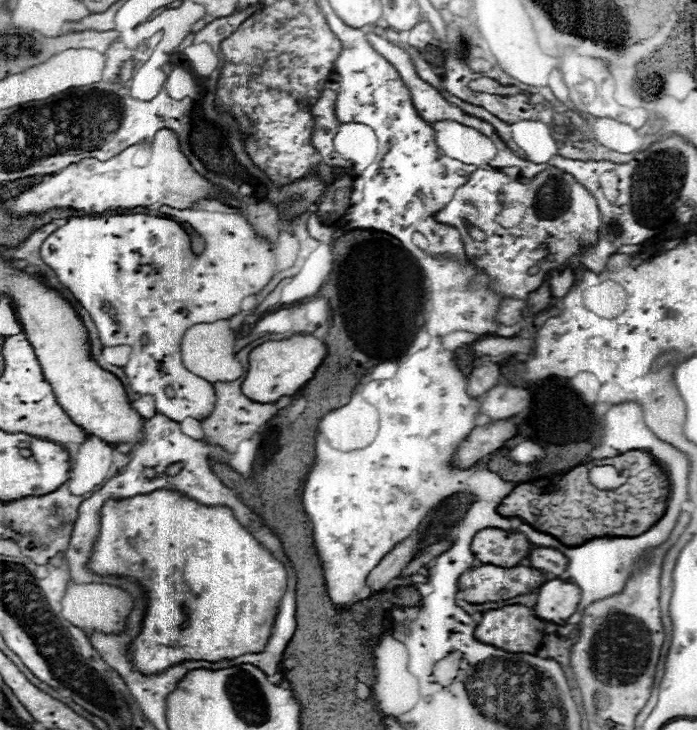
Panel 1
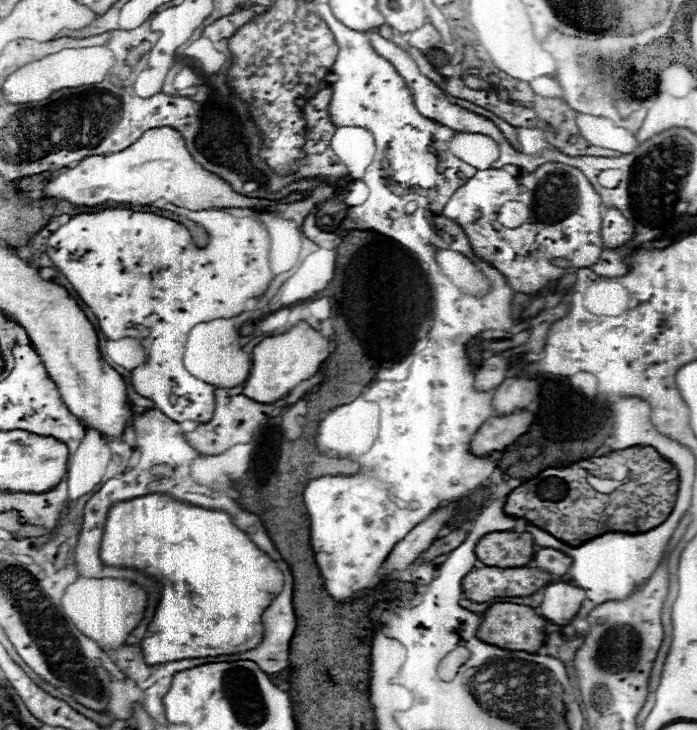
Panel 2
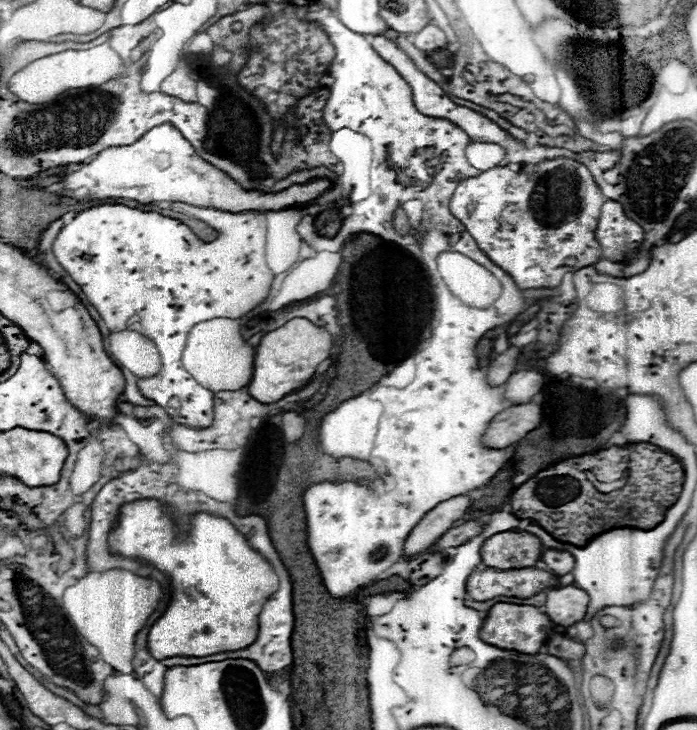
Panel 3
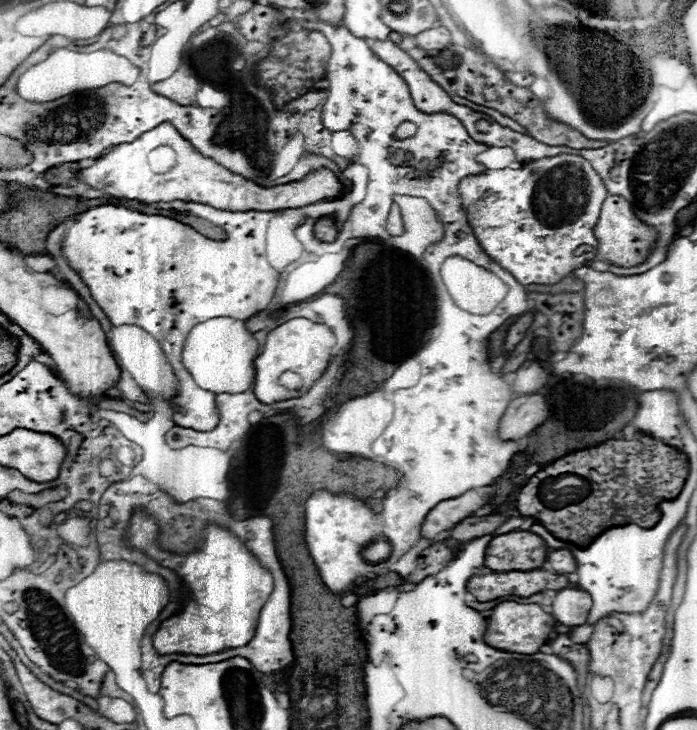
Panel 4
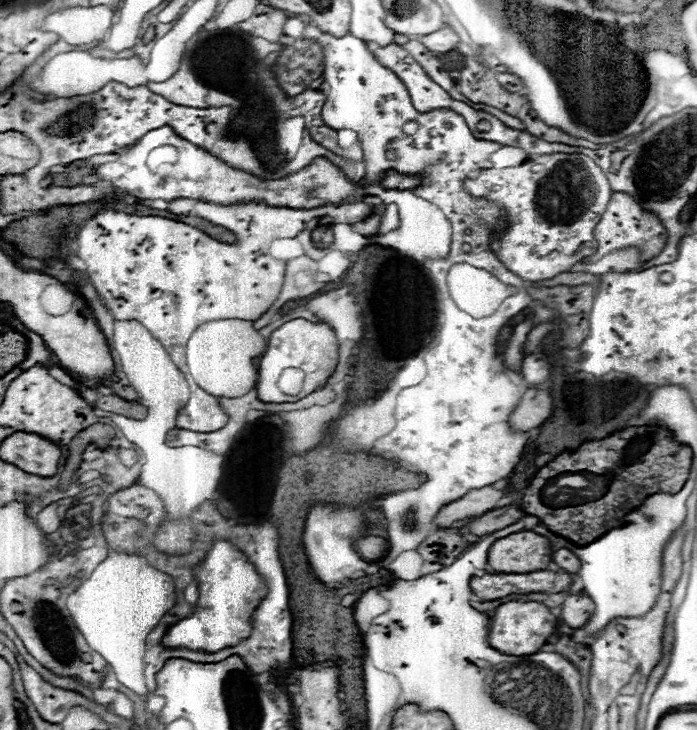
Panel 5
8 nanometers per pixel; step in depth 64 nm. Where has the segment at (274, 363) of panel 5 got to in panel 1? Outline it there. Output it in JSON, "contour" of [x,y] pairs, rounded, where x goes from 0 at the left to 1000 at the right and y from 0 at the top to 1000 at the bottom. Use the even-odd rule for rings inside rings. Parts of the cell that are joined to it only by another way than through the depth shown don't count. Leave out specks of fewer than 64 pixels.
{"contour":[[[428,458],[413,466],[396,466],[396,468],[379,468],[376,474],[364,477],[356,490],[356,507],[350,518],[350,540],[359,548],[385,548],[396,551],[407,542],[425,540],[430,529],[436,529],[442,521],[448,521],[453,504],[462,499],[468,488],[468,474],[462,466],[445,460],[445,458]]]}

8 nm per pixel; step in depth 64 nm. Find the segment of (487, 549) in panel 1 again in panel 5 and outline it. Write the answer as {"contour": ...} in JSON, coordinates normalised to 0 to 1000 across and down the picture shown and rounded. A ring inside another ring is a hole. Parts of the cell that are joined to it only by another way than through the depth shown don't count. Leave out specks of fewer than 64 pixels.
{"contour":[[[740,729],[712,740],[700,753],[700,775],[709,784],[780,781],[792,767],[786,737],[769,729]]]}

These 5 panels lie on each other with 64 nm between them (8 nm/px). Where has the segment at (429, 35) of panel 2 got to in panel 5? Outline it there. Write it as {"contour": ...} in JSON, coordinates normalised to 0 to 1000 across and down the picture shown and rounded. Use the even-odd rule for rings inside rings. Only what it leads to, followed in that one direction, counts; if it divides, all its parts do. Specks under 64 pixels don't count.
{"contour":[[[631,38],[620,47],[611,47],[603,52],[603,58],[617,68],[617,71],[626,71],[626,74],[637,74],[643,68],[651,68],[657,63],[657,49],[646,41],[646,38]]]}

